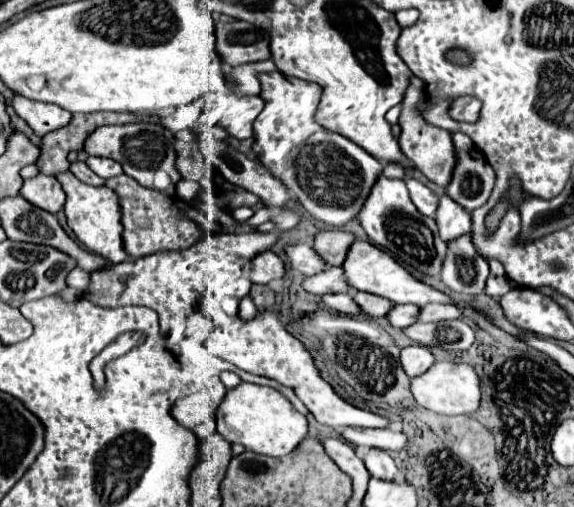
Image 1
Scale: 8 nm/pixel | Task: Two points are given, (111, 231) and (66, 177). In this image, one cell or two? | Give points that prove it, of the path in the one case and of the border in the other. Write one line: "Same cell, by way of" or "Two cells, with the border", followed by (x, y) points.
Same cell, by way of (91, 213), (78, 205)

